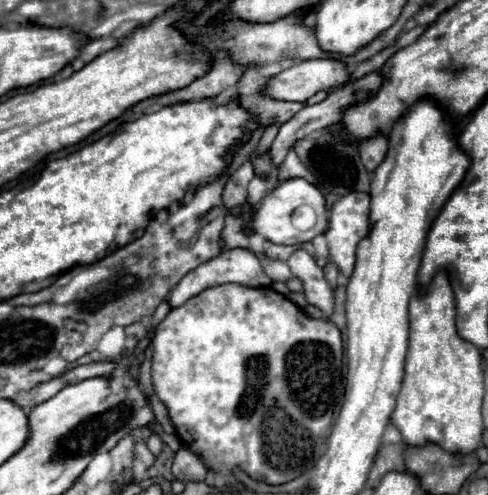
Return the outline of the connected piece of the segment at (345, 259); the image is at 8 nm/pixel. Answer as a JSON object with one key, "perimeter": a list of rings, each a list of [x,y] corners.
{"perimeter":[[[351,192],[339,198],[329,212],[329,230],[325,232],[325,240],[329,246],[329,260],[335,262],[345,276],[351,276],[357,244],[367,232],[369,196],[363,192]]]}

